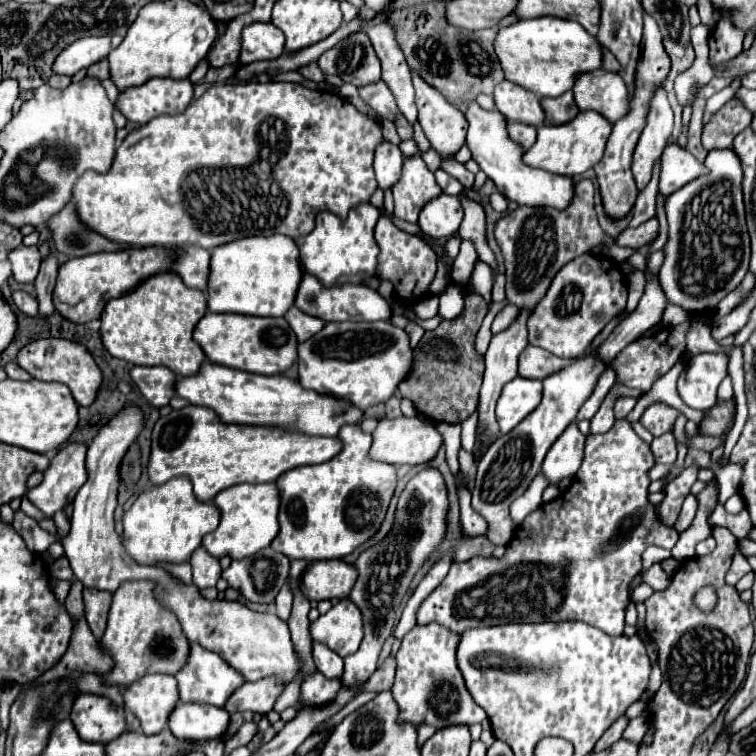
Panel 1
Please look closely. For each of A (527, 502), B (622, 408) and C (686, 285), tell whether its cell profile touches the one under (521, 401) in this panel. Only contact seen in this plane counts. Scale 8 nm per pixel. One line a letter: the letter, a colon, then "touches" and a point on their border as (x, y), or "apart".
A: apart
B: apart
C: apart

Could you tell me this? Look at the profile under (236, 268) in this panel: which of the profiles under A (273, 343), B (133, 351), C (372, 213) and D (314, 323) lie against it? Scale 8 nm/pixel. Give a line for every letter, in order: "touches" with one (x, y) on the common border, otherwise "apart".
A: touches (245, 314)
B: touches (206, 302)
C: touches (299, 255)
D: touches (287, 309)

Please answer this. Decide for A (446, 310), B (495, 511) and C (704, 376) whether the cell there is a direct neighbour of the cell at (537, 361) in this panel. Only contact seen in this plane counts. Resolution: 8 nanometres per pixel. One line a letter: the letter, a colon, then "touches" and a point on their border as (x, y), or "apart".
A: apart
B: touches (558, 372)
C: apart

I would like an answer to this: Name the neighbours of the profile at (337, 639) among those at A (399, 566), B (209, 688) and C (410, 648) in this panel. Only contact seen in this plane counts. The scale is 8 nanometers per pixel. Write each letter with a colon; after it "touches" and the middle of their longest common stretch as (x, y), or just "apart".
A: touches (362, 626)
B: apart
C: apart

